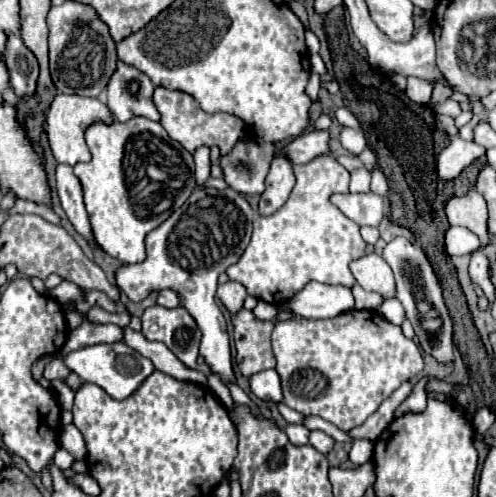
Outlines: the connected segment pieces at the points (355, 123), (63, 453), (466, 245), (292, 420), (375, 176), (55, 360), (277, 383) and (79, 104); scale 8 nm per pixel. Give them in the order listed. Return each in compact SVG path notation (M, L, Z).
M341 106L341 108L337 108L335 110L335 118L339 120L339 124L341 126L349 126L349 128L359 128L359 120L353 116L353 112L349 110L349 108L345 108L345 106Z
M60 447L54 455L54 463L62 470L70 469L75 459L64 448Z
M451 226L445 236L445 248L447 248L449 256L471 254L479 248L479 238L463 226Z
M279 404L279 412L283 414L283 418L285 418L289 424L303 424L303 422L305 422L305 416L299 414L297 410L289 408L287 404Z
M376 164L372 173L371 173L371 184L370 189L373 193L384 196L388 192L388 184L385 175L381 170L379 170L378 165Z
M59 352L51 356L51 362L45 366L43 376L45 376L47 380L55 380L55 378L67 378L67 376L69 376L69 368L65 366L63 356L61 356Z
M263 370L251 378L251 390L257 398L261 400L271 400L271 402L283 402L283 392L281 392L281 378L275 370Z
M67 94L55 96L47 114L47 138L55 160L69 166L75 166L77 162L89 162L92 156L85 144L85 130L95 122L103 122L103 124L115 122L113 112L101 100L85 98L85 96L67 96Z

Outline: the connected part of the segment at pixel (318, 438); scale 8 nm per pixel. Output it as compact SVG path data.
M313 430L313 432L311 432L309 444L311 444L315 450L319 450L321 454L329 454L329 452L333 450L333 438L327 436L327 434L321 432L321 430Z

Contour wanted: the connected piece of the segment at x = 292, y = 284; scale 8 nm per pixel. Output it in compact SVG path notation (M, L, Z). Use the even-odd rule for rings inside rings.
M321 154L313 158L307 164L293 166L295 174L295 186L291 190L289 200L285 206L275 212L275 216L261 216L259 220L253 222L253 236L239 258L233 266L227 268L227 274L231 280L239 282L245 286L249 296L255 296L257 300L269 302L269 304L283 304L285 300L293 298L299 290L305 288L311 280L323 282L323 284L341 284L341 286L355 286L357 280L353 278L349 264L365 254L365 240L359 234L359 226L349 220L337 206L331 204L331 196L335 192L349 192L349 174L347 170L337 162L333 154Z

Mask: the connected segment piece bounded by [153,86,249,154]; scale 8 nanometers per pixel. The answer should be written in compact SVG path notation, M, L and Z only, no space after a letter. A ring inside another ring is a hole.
M155 88L155 96L153 96L153 102L157 106L157 110L161 112L163 120L161 120L161 126L167 130L167 134L177 140L183 148L187 148L189 152L193 152L197 146L213 146L217 144L221 148L221 154L223 152L231 152L231 148L235 146L237 140L243 140L249 136L249 130L245 128L243 120L239 120L237 116L231 116L231 114L207 114L199 108L199 102L185 94L185 92L179 92L179 90L169 90L169 88Z

